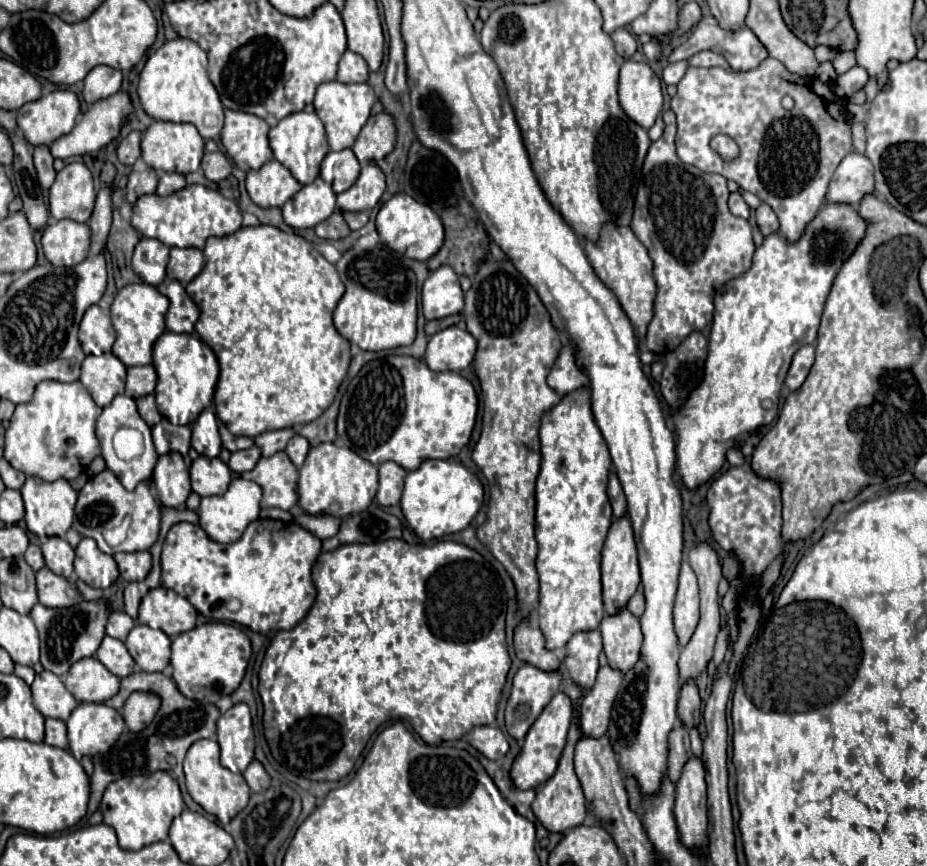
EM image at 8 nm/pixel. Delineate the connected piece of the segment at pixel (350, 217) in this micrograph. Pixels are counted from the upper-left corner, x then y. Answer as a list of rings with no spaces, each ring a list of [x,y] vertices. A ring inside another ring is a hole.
[[[343,212],[343,216],[345,216],[345,220],[347,220],[347,224],[349,224],[351,230],[363,228],[367,224],[367,220],[369,220],[367,212]]]

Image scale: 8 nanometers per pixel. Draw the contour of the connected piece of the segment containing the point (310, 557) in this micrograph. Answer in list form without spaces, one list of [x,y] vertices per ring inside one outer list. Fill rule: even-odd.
[[[255,520],[251,522],[243,536],[231,544],[219,544],[211,540],[199,526],[181,522],[175,524],[163,544],[161,552],[161,586],[171,588],[183,598],[187,598],[197,612],[213,620],[229,620],[243,624],[255,632],[267,634],[269,630],[289,630],[309,612],[315,600],[315,586],[311,582],[311,566],[321,552],[321,540],[309,530],[301,528],[295,522],[279,520]],[[229,600],[239,600],[241,608],[237,612],[227,610]]]

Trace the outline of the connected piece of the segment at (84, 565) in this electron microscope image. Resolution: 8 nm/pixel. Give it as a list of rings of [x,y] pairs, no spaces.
[[[81,538],[81,542],[77,544],[73,566],[75,566],[75,576],[93,588],[105,590],[119,576],[119,568],[113,556],[101,552],[97,548],[97,542],[89,538]]]

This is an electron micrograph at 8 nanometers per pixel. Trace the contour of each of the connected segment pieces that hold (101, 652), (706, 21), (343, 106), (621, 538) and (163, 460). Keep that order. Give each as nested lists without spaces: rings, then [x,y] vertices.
[[[105,636],[97,648],[97,660],[101,660],[109,672],[113,672],[117,678],[125,678],[133,672],[133,658],[127,652],[125,644],[117,638]]]
[[[705,14],[699,24],[695,26],[695,30],[691,32],[691,36],[687,38],[687,42],[683,42],[679,48],[675,48],[669,56],[667,56],[667,62],[679,62],[679,60],[689,60],[693,54],[701,52],[701,50],[711,50],[715,54],[721,54],[729,66],[733,70],[751,70],[755,66],[759,66],[761,60],[765,60],[768,57],[766,48],[759,42],[759,38],[747,28],[747,26],[741,26],[739,30],[725,30],[717,24],[717,20],[711,16],[711,14]]]
[[[333,80],[333,82],[325,82],[317,88],[313,106],[315,106],[315,114],[319,116],[319,120],[325,126],[325,136],[327,136],[331,150],[345,150],[355,144],[363,124],[367,122],[367,118],[371,114],[375,100],[377,100],[377,96],[369,84],[341,84],[341,82]]]
[[[629,516],[613,518],[611,528],[607,532],[607,540],[603,546],[603,562],[601,562],[601,580],[603,580],[603,604],[607,614],[615,614],[629,602],[629,596],[637,590],[639,578],[639,562],[637,562],[637,548],[633,538],[633,528]]]
[[[179,452],[159,456],[153,470],[153,484],[157,490],[157,498],[163,506],[177,508],[185,504],[187,496],[191,494],[191,484],[187,464]]]

